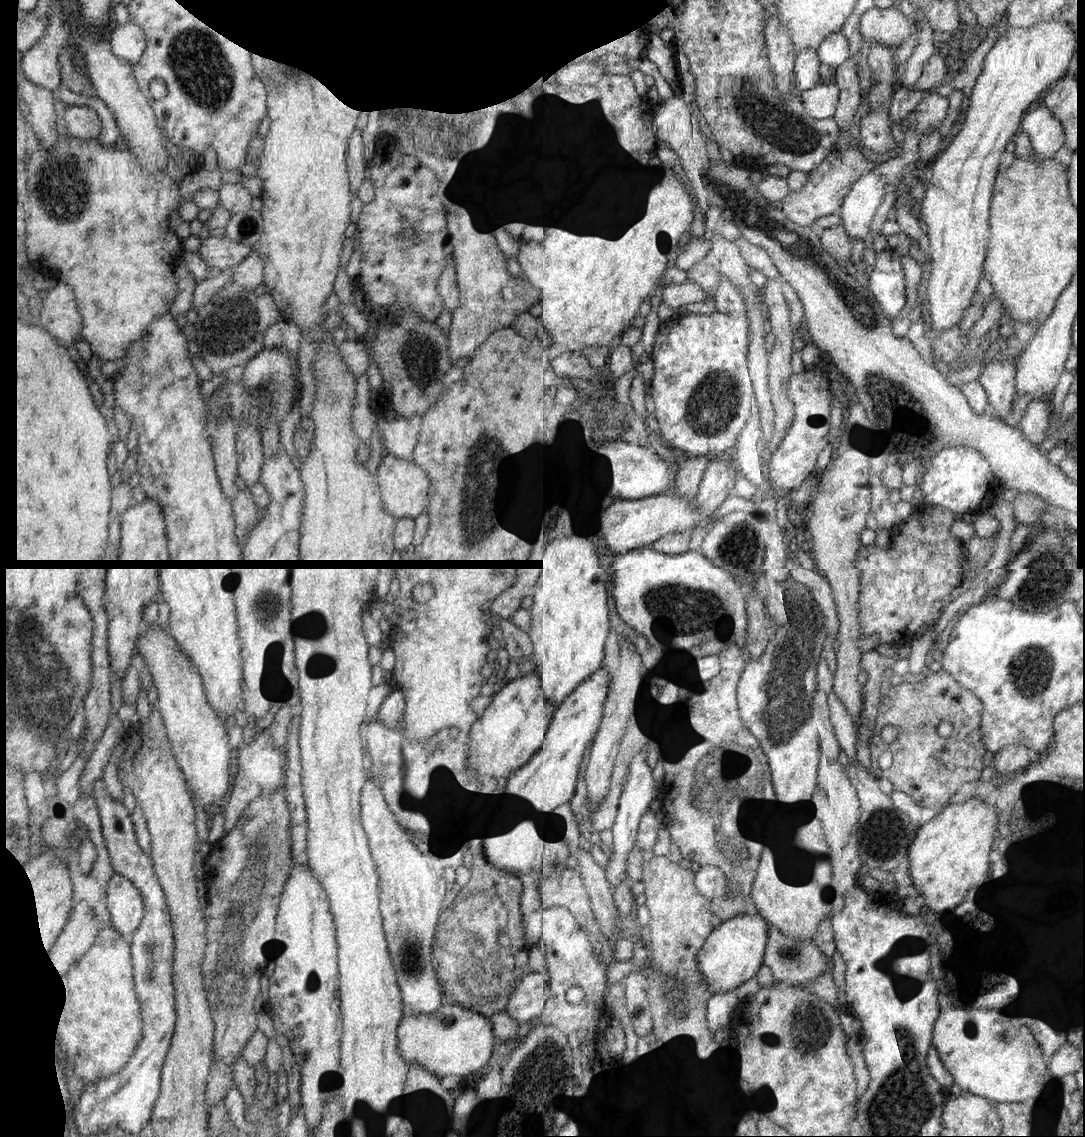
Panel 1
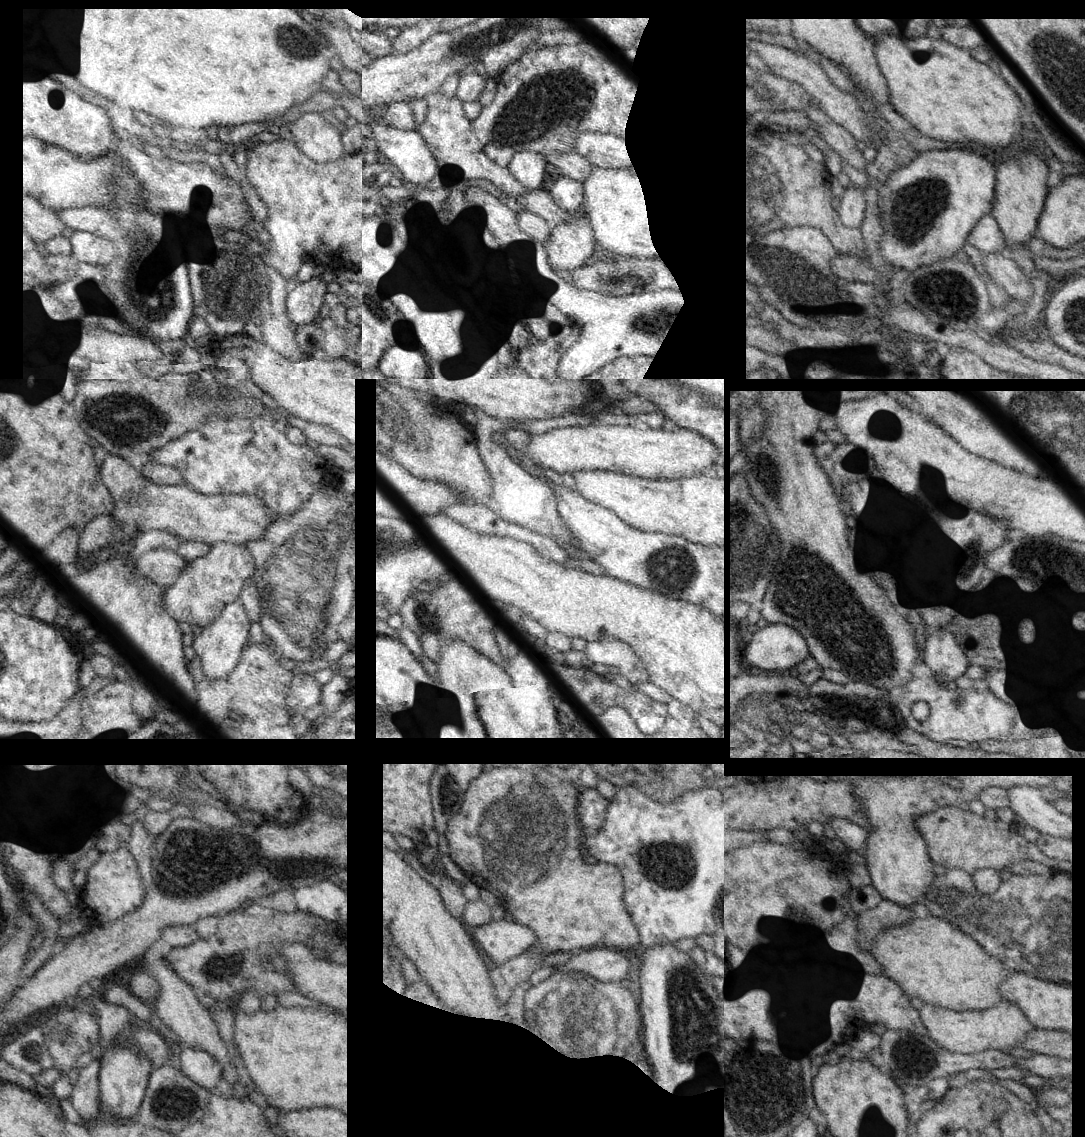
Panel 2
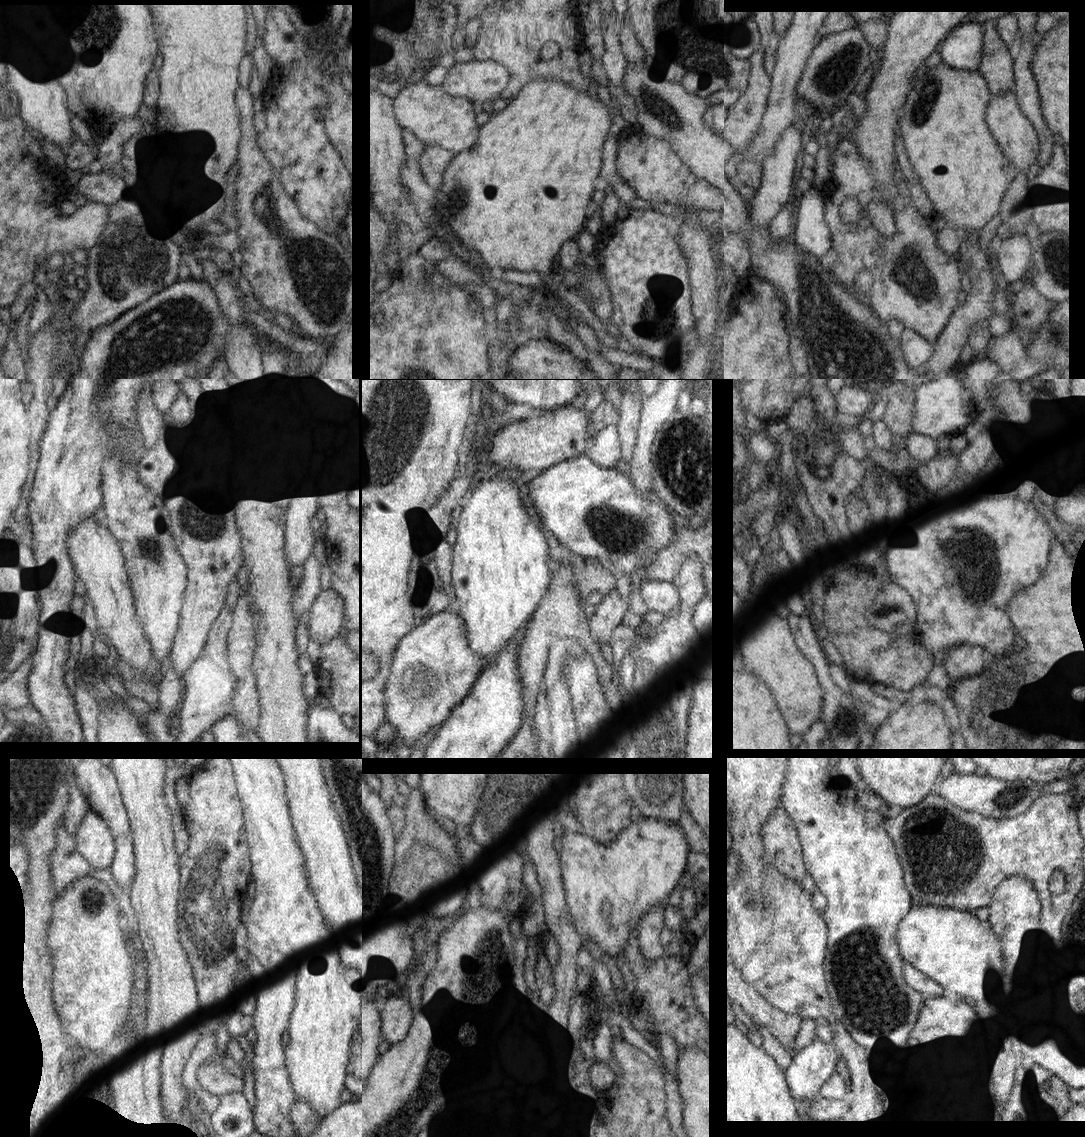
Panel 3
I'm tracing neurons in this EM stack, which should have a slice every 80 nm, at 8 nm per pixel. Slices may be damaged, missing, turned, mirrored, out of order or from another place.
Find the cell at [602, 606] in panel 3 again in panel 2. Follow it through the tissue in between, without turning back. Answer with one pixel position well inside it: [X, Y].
[841, 142]

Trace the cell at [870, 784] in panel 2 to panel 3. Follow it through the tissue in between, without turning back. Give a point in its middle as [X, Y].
[607, 891]

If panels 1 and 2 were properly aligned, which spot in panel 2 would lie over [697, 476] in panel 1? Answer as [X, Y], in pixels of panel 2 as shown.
[1034, 284]

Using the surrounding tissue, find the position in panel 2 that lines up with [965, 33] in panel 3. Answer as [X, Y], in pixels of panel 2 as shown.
[421, 377]

